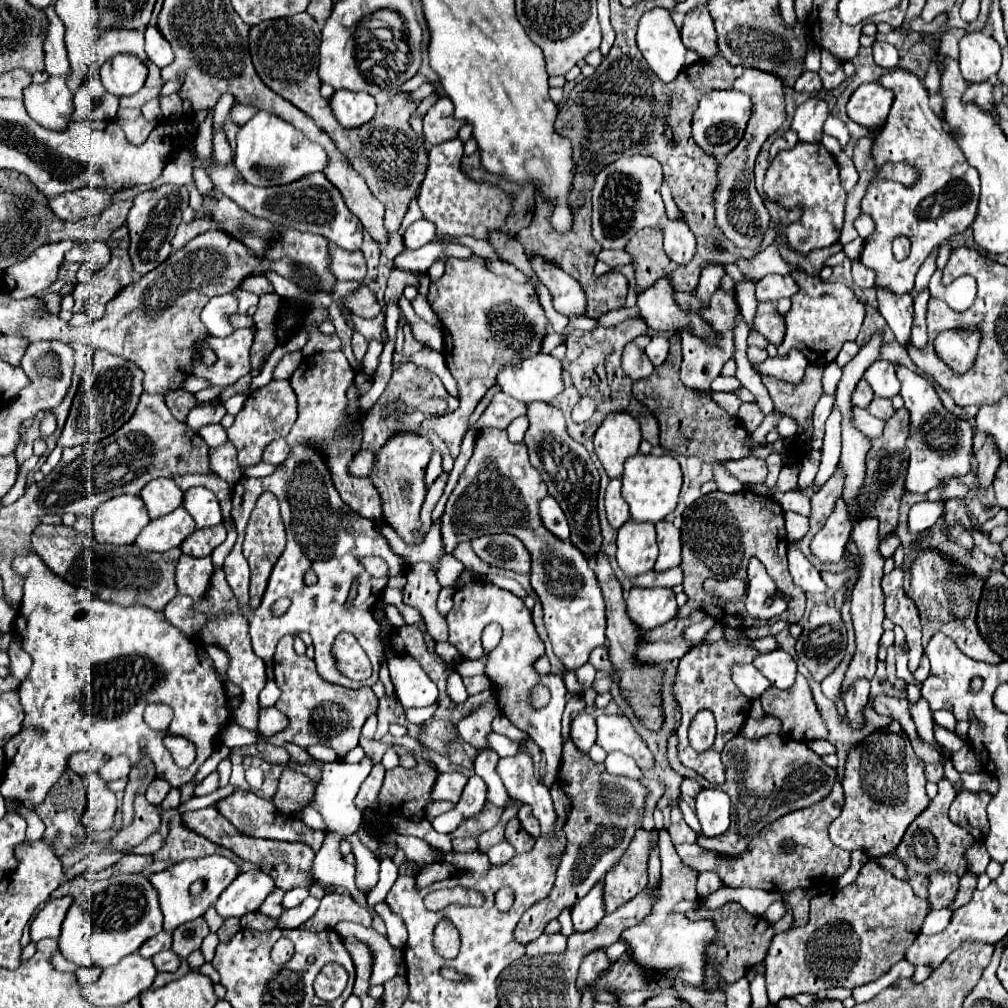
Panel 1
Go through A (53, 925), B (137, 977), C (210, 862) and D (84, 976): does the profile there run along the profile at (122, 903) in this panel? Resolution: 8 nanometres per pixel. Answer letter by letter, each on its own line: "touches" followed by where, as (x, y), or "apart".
A: touches (64, 918)
B: touches (120, 960)
C: touches (158, 901)
D: touches (91, 966)

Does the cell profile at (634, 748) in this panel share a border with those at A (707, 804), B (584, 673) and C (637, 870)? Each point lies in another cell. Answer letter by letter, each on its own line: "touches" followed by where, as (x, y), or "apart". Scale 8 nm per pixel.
A: apart
B: apart
C: apart

